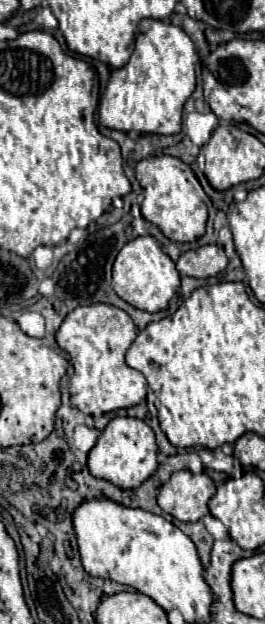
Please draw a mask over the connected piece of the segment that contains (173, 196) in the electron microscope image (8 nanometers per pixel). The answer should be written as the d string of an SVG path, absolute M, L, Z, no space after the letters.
M149 156L143 158L135 176L143 188L141 214L145 220L159 226L159 230L173 242L193 242L205 234L208 219L208 196L193 170L175 156Z

